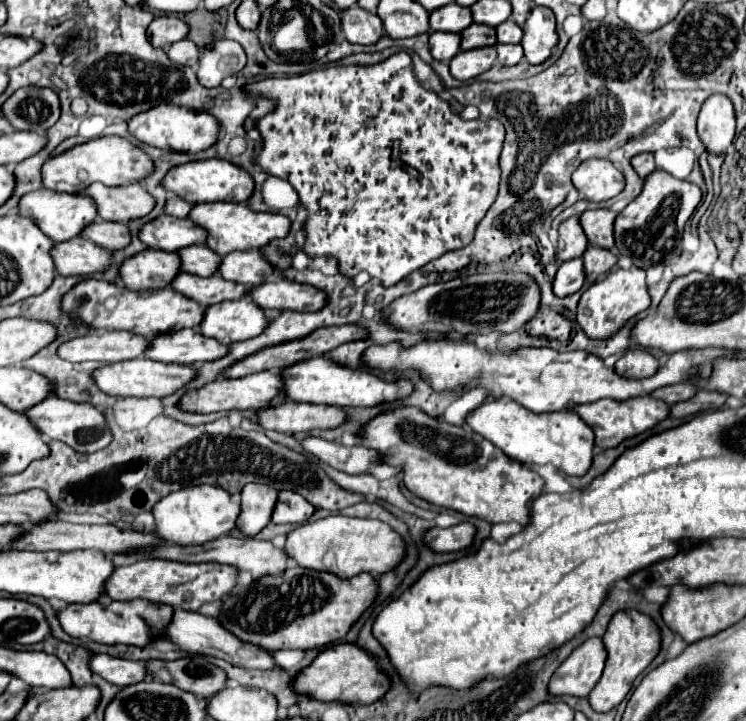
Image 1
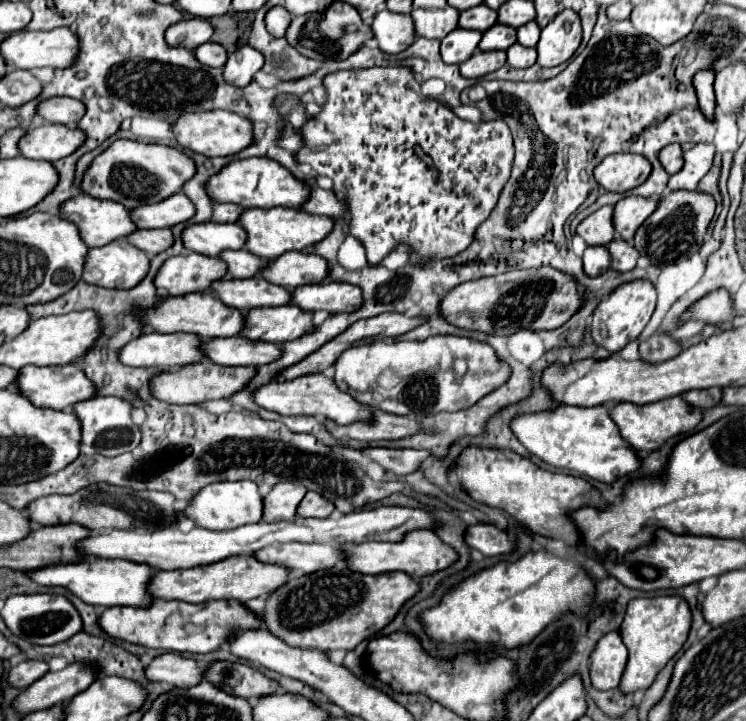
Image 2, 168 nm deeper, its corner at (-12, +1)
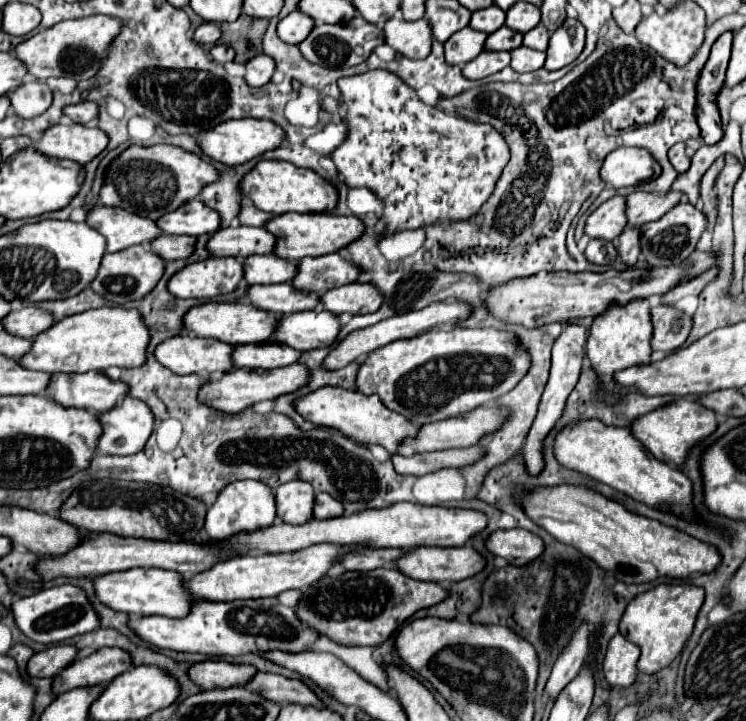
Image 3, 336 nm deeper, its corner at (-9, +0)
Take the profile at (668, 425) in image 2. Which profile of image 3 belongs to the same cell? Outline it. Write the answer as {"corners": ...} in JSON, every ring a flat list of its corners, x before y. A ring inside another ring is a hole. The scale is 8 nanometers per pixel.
{"corners":[[679,399,669,405,663,405,661,409,655,409,653,413,647,413,645,417,637,417,637,421,629,425,629,431,637,435,637,439,645,445,645,449,653,453,653,457,657,457,659,461,669,465,681,465,687,455,687,449,691,449,691,445,697,443,699,439,711,435,715,427,717,427,717,417,713,411,705,409,697,401]]}

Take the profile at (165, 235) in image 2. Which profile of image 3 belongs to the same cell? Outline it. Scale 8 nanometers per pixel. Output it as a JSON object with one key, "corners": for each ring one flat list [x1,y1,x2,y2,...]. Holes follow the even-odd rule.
{"corners":[[161,235,151,241,153,253,157,253,165,261,187,259,193,253,195,237,189,235]]}

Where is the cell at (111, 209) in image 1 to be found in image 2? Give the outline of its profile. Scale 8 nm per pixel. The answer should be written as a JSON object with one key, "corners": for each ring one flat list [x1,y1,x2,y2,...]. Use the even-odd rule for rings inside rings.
{"corners":[[182,192,178,196,170,196,160,204,150,204,148,208,134,208,132,220,136,220,138,228,172,228,176,224,188,222,196,214,194,204]]}

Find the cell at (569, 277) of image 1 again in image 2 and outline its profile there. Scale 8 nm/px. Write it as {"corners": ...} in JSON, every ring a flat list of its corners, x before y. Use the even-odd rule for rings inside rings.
{"corners":[[588,246,582,260,588,276,604,274,610,268,610,252,606,246]]}

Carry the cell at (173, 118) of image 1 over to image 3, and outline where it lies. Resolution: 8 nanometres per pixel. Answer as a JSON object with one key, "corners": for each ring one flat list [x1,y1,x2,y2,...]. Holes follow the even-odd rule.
{"corners":[[251,117,225,121,221,125,215,125,211,129,205,129,203,133,195,135,195,141,201,147,203,155,207,155,219,163,225,163,225,165,241,165,241,163,245,163,245,161,249,161,269,149,279,147,283,143,283,139,285,139,283,129,279,129,273,121,251,119]]}

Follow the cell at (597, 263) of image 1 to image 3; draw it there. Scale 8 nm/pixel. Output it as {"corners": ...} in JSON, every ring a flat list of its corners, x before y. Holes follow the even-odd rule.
{"corners":[[623,229,623,233,617,239,617,253,619,259,627,265,633,267,639,257,639,233,637,229]]}

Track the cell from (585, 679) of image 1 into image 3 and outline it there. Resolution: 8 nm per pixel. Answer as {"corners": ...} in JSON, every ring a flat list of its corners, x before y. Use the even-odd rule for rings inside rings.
{"corners":[[615,635,603,659,603,673,611,687,629,687,637,677,637,659,639,647,627,641,623,635]]}

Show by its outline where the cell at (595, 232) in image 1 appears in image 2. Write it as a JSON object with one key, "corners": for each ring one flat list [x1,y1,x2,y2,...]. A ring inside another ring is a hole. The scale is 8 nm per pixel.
{"corners":[[626,196,614,208,614,226,620,238,632,242,640,224,658,208,658,200,642,196]]}

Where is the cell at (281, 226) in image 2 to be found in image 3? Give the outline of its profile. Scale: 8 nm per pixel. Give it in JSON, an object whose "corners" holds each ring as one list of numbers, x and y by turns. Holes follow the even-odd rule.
{"corners":[[283,213,265,223,265,229,277,237,273,253,287,261,299,261,303,257,319,257,343,249,363,233,363,223,355,215,331,215,331,213]]}

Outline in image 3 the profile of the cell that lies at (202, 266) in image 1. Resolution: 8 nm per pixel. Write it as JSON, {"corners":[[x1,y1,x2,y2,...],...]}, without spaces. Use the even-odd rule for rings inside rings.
{"corners":[[273,253,247,257,243,261,243,269,245,269,245,279,249,281,249,285,257,285,257,283,261,283,261,285,263,283,289,283,297,273,295,263,279,259]]}

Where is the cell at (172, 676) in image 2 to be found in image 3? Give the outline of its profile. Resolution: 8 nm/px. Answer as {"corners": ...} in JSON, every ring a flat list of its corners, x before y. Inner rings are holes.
{"corners":[[201,661,189,665,189,679,201,689,217,689,247,683,257,669,251,665,233,665,225,661]]}

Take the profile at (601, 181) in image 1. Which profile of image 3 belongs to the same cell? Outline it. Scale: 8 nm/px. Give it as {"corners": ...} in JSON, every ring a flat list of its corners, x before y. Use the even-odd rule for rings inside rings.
{"corners":[[619,147,611,151,601,167,601,179,615,189,633,187,655,179,657,175,657,161,649,155,649,151,637,147]]}

